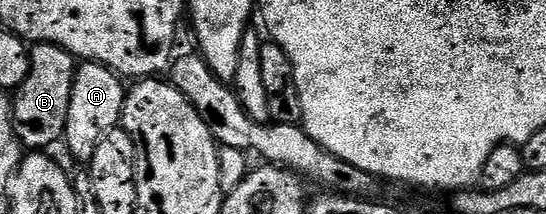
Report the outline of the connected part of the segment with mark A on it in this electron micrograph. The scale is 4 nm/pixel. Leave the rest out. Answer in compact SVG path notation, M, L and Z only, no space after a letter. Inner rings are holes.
M97 61L77 64L74 87L70 91L70 115L66 115L62 138L63 144L68 144L68 153L74 160L81 163L91 161L100 140L121 124L125 96L126 85L120 74L99 65Z

